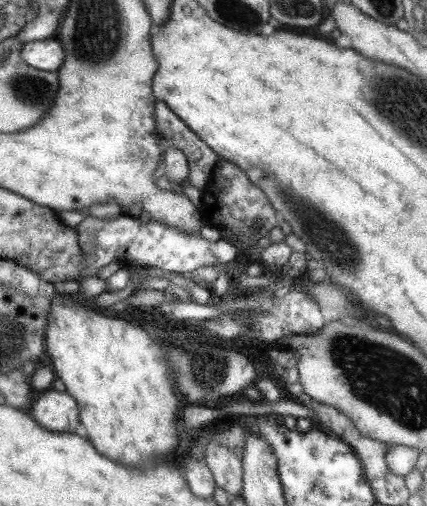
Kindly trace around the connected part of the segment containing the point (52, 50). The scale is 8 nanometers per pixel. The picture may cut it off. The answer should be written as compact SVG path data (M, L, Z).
M58 39L31 41L22 46L22 59L36 69L57 72L64 62L64 47Z

